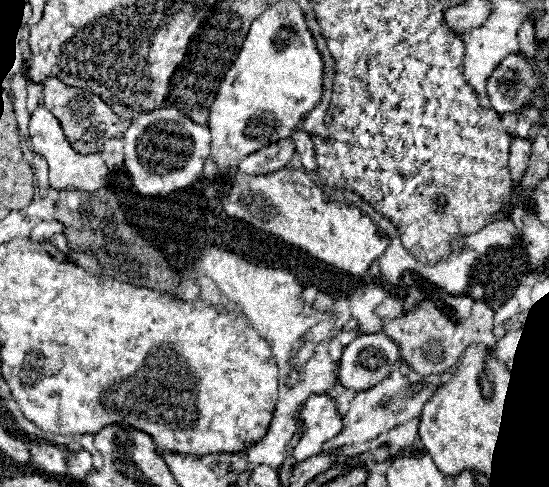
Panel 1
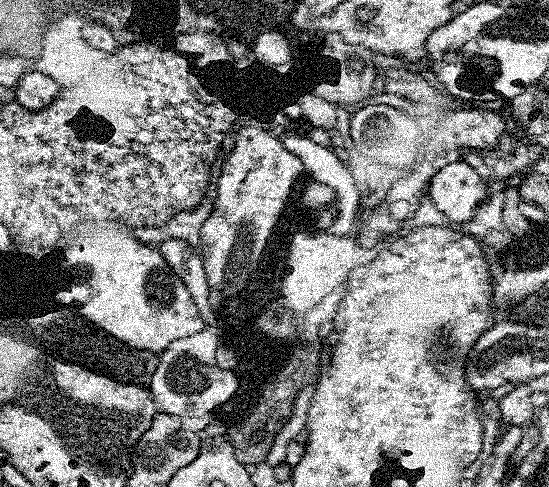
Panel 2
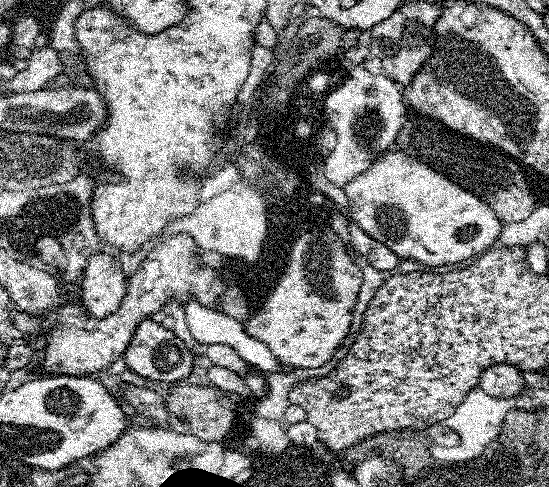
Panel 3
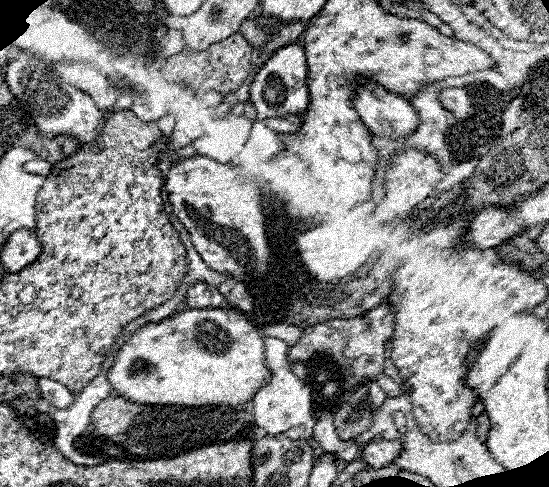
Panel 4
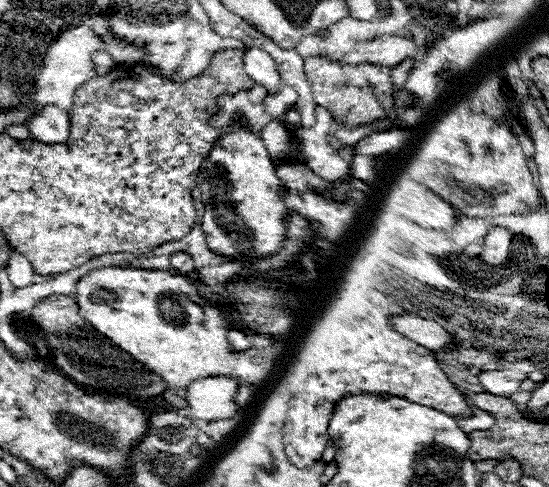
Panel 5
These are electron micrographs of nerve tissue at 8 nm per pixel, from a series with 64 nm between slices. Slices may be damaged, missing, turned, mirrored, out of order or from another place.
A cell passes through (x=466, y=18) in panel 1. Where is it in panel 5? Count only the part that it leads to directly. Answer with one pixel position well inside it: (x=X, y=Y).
(x=52, y=126)

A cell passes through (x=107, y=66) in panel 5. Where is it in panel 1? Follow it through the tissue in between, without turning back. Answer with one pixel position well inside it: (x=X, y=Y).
(x=511, y=86)

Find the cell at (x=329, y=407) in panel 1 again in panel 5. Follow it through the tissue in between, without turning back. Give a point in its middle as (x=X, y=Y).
(x=415, y=203)

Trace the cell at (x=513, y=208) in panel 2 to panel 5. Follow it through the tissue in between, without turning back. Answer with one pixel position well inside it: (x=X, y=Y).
(x=496, y=251)

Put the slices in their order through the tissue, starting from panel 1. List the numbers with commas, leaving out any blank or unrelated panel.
1, 2, 3, 4, 5

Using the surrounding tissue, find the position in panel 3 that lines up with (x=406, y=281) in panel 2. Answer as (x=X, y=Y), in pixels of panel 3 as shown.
(x=152, y=197)

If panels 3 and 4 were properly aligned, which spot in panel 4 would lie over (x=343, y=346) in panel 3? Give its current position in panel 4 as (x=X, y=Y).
(x=171, y=195)

